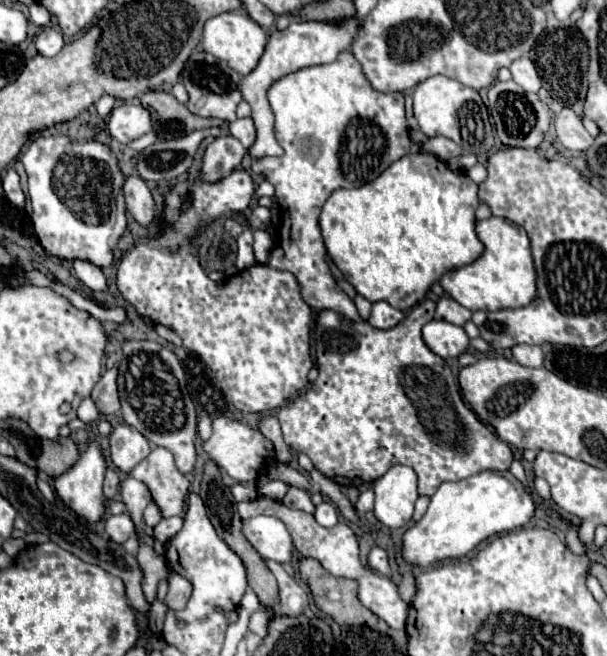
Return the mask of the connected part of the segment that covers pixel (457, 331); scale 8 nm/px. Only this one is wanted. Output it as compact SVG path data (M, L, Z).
M431 321L423 327L425 345L443 359L459 357L469 347L469 337L459 325L451 325L447 321Z

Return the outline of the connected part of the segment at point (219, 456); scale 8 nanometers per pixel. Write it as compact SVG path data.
M217 417L211 425L213 433L207 441L203 441L203 451L219 465L223 467L235 481L239 483L249 483L253 485L255 479L257 479L257 473L259 469L263 469L263 459L267 455L271 455L273 451L273 445L269 439L265 439L259 431L251 429L249 425L243 425L239 421L233 421L233 419L227 419L227 417Z

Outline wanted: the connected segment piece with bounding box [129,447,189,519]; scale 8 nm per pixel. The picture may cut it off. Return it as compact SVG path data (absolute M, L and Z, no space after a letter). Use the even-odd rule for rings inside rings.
M153 447L151 453L129 475L149 487L153 501L165 519L183 513L189 481L183 473L179 473L173 455L167 449Z

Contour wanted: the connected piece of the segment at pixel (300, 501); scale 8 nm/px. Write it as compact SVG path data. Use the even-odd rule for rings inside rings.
M289 487L287 495L283 497L283 503L287 507L293 507L293 509L301 509L305 513L315 513L315 505L309 497L309 491L305 489L299 489L299 487Z

